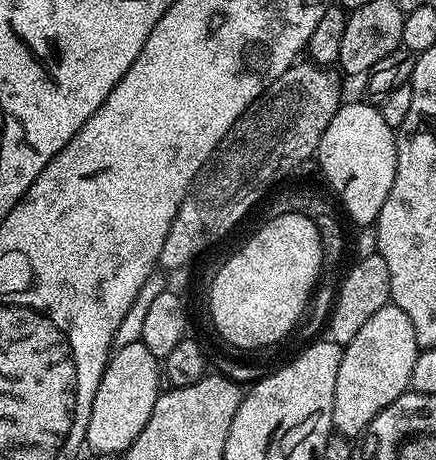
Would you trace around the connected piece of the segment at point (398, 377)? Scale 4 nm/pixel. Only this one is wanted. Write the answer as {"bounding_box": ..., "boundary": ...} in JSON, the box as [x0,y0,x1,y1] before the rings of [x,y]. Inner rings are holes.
{"bounding_box":[333,305,418,437],"boundary":[[[387,305],[379,309],[367,322],[363,329],[351,337],[349,343],[344,344],[341,360],[339,361],[339,377],[335,377],[335,405],[333,406],[333,431],[338,435],[360,437],[368,431],[371,421],[391,401],[395,401],[409,390],[411,381],[411,368],[415,365],[418,353],[415,325],[411,325],[411,317],[403,313],[403,309]]]}

